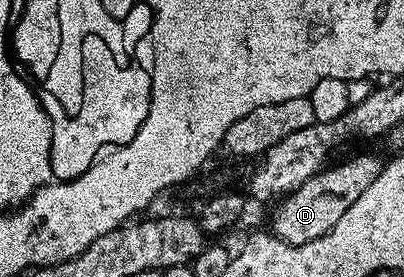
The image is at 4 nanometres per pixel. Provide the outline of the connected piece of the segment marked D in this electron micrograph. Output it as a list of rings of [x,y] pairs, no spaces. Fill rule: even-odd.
[[[359,154],[338,166],[330,165],[311,176],[298,190],[285,195],[276,203],[277,211],[273,214],[271,233],[274,238],[283,240],[292,246],[309,244],[311,240],[319,240],[319,236],[327,236],[331,228],[363,196],[364,192],[375,184],[376,177],[382,172],[382,159],[373,154]]]

